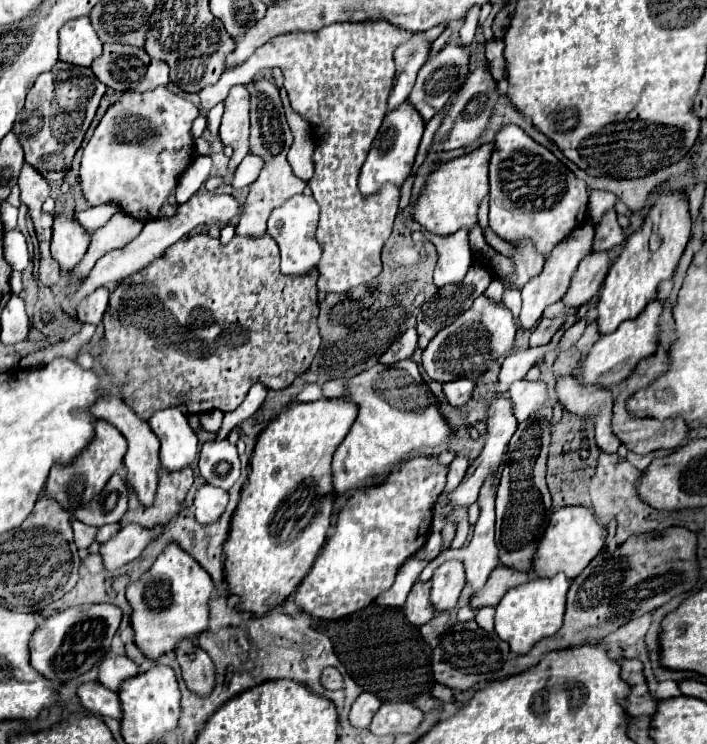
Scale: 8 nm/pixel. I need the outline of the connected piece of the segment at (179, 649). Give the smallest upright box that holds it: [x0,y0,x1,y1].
[176,639,214,695]

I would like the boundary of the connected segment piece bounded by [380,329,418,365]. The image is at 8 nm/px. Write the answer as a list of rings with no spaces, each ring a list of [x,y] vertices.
[[[406,329],[406,331],[380,355],[380,363],[392,365],[392,363],[398,363],[398,361],[402,361],[402,359],[412,357],[412,353],[414,353],[414,349],[416,349],[416,341],[418,341],[416,329]]]

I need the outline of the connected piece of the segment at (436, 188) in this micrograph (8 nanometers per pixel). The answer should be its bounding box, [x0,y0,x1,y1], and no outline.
[412,143,492,235]

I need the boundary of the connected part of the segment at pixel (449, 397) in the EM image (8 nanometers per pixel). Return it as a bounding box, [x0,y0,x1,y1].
[442,379,474,407]

